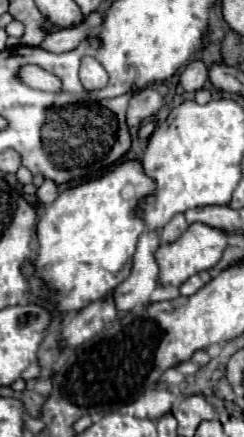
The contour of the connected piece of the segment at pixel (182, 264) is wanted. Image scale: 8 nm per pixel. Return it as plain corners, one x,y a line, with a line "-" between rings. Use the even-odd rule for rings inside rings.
202,222
190,224
188,230
174,244
164,244
162,248
158,248
156,260
160,264
160,282
180,286
190,276
194,276
202,270
214,268
218,264
218,260
222,258
222,252
226,246
228,246
228,232
224,232
220,228
212,228

